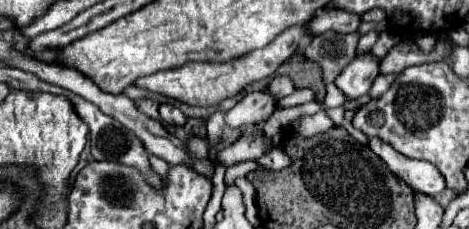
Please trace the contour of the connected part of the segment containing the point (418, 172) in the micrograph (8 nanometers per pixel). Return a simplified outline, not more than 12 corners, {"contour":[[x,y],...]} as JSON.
{"contour":[[380,137],[370,149],[412,189],[436,195],[446,189],[428,161],[408,159]]}

